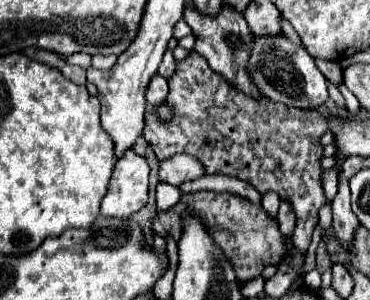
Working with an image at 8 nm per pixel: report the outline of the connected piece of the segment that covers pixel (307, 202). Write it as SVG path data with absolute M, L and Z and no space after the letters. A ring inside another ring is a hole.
M194 50L182 62L176 62L176 72L168 78L170 92L166 96L166 106L172 110L172 120L162 122L154 110L146 114L144 138L152 146L158 160L172 158L176 154L190 154L194 156L208 174L224 174L234 176L252 184L260 194L274 190L280 200L288 200L298 216L298 224L294 230L294 246L300 252L306 252L310 246L312 230L318 224L318 210L326 202L322 190L322 144L320 136L328 130L328 122L316 110L300 110L288 108L284 104L276 104L268 98L252 98L228 84L220 74L216 74L208 62Z

